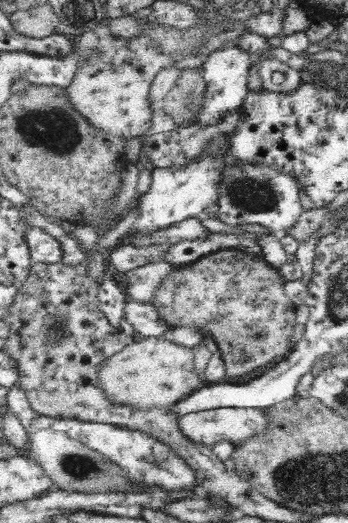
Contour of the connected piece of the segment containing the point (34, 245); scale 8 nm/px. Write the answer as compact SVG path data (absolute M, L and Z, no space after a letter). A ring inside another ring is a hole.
M30 227L26 229L24 238L29 248L32 262L59 263L62 251L60 243L52 235L38 227Z

